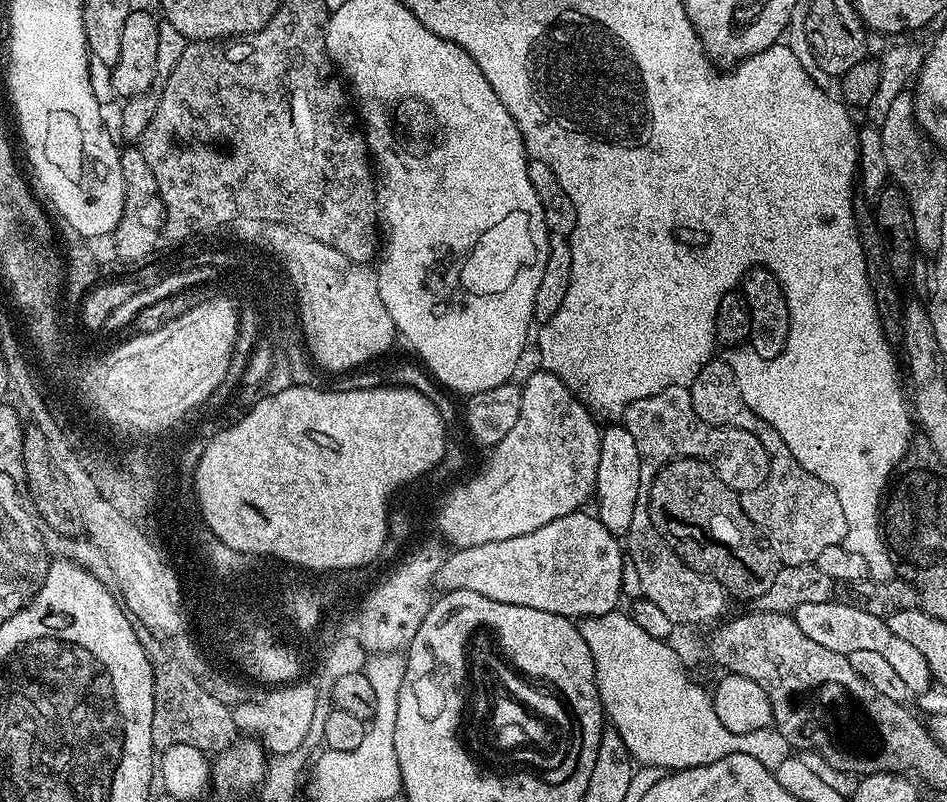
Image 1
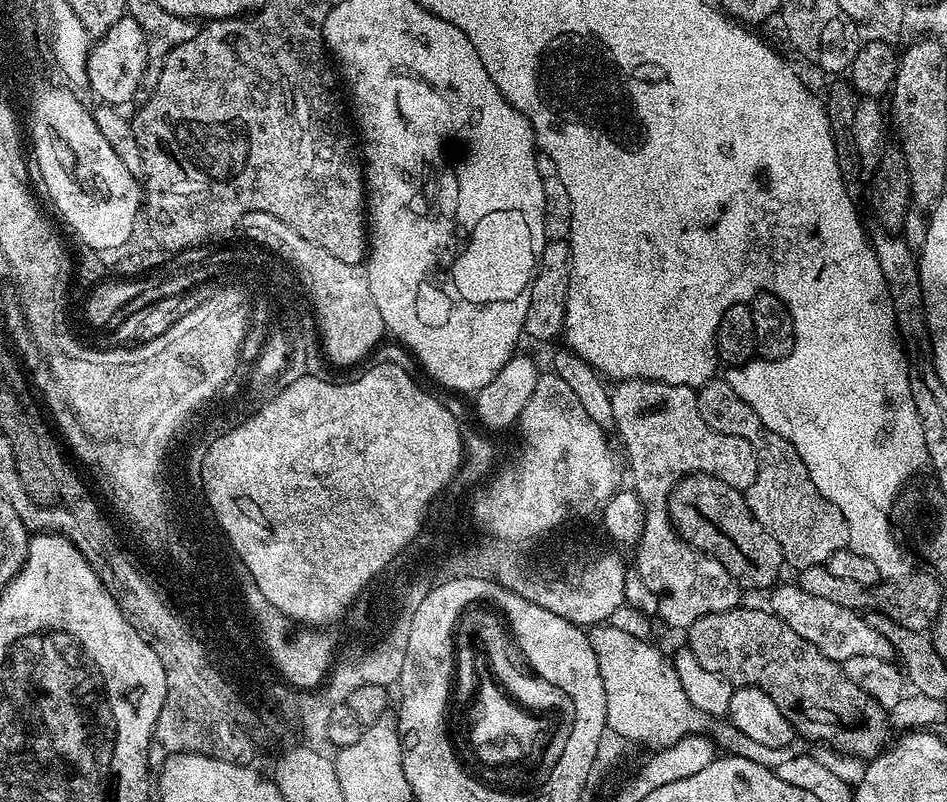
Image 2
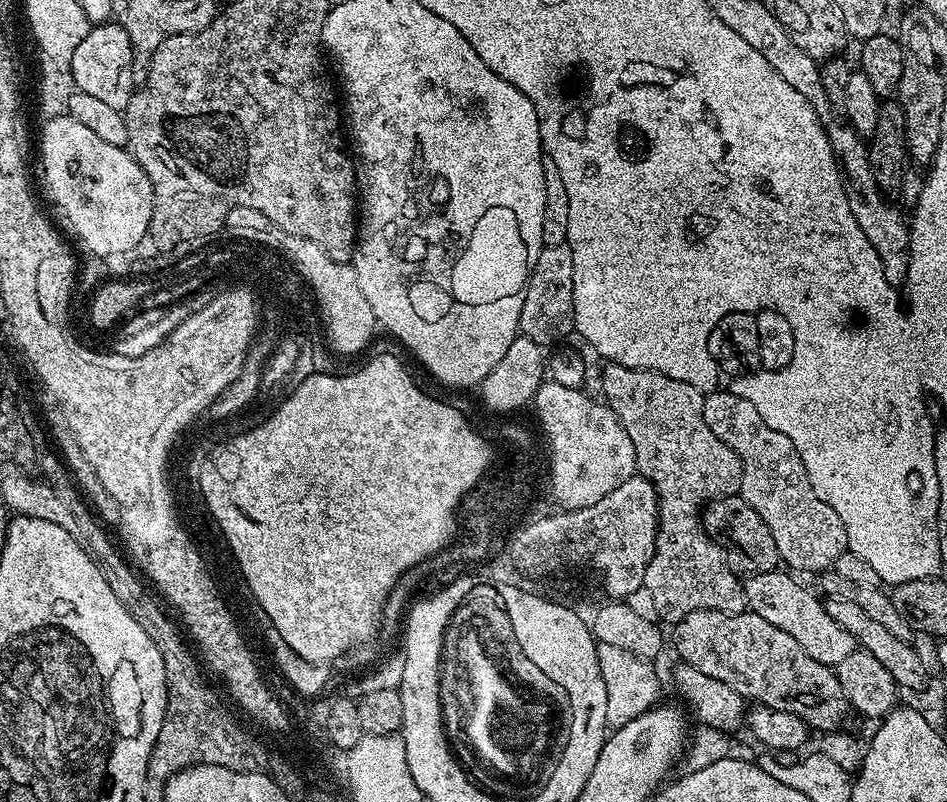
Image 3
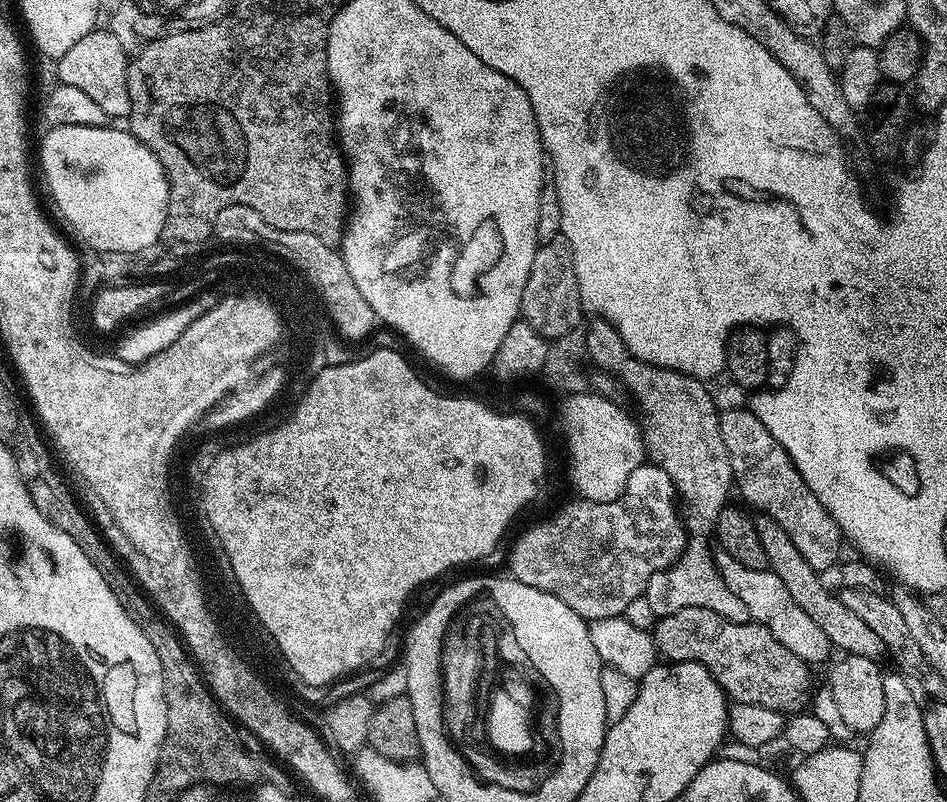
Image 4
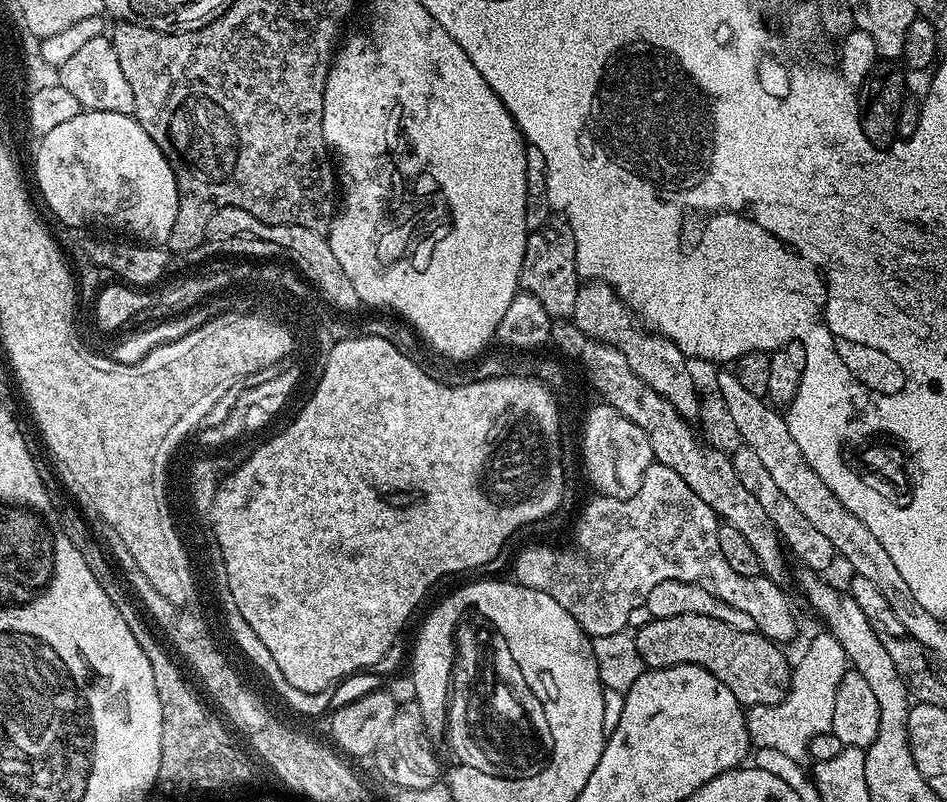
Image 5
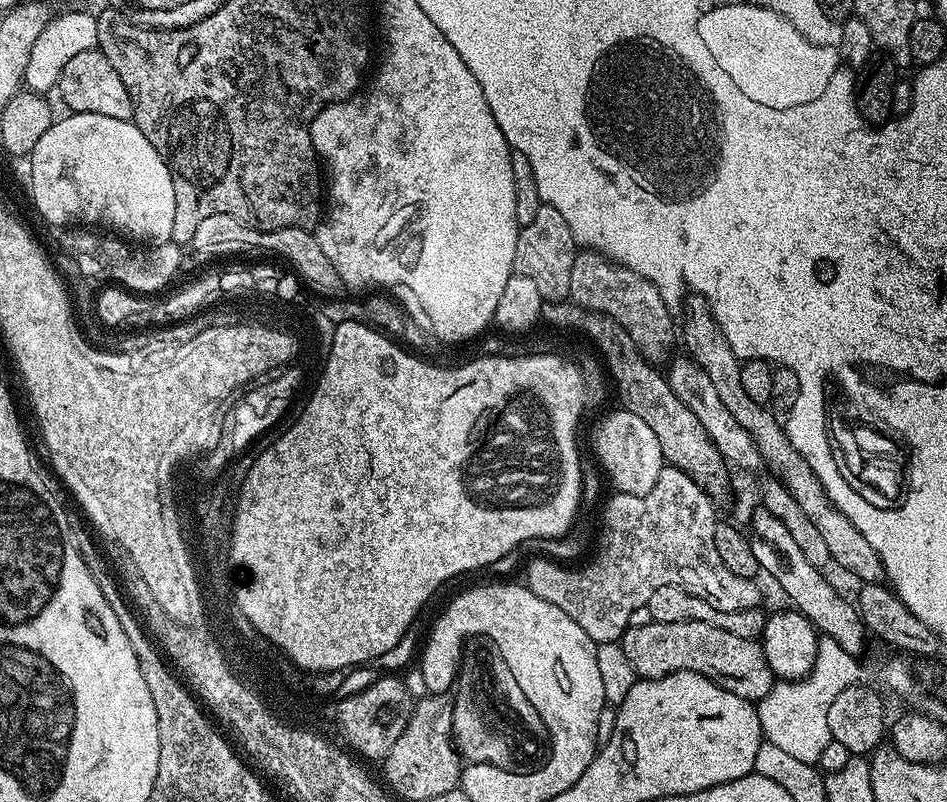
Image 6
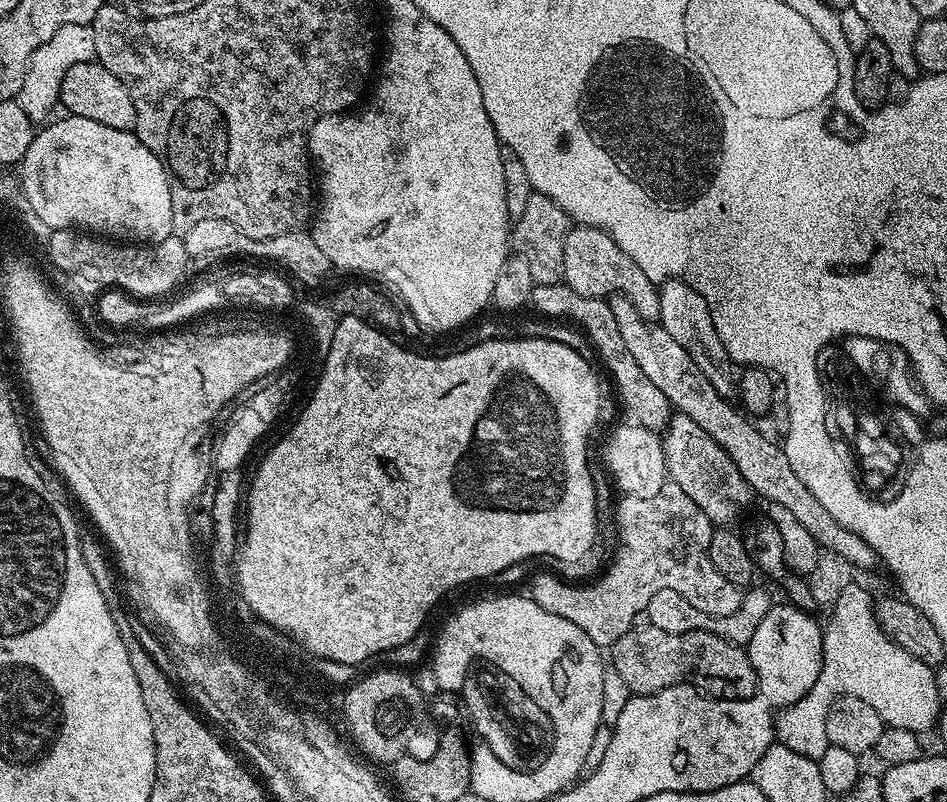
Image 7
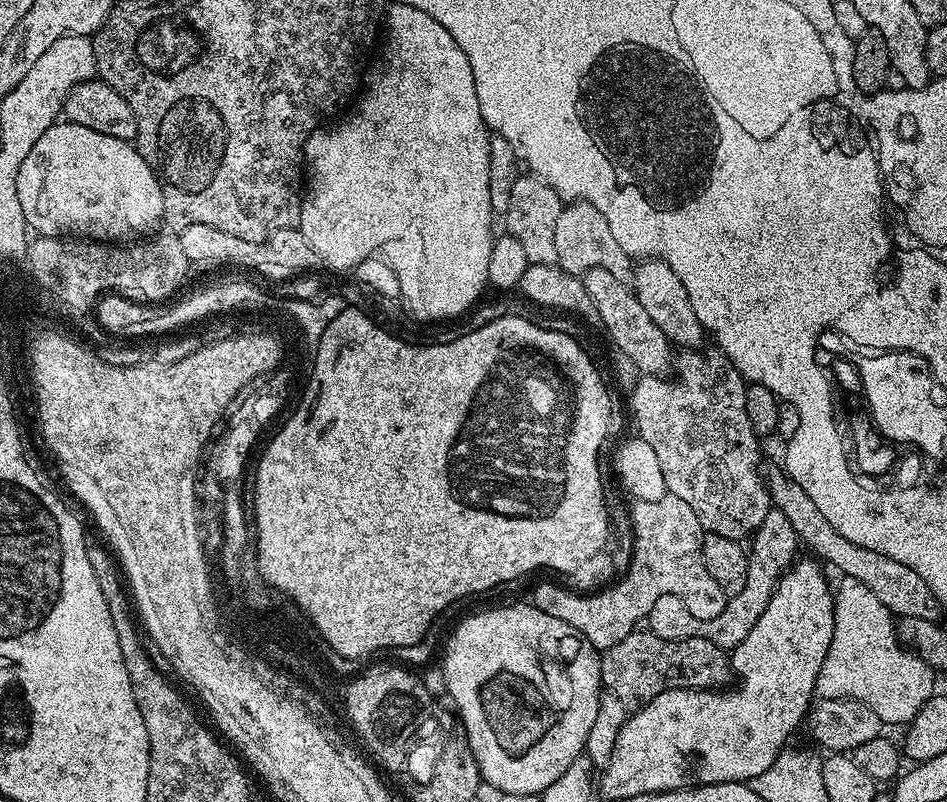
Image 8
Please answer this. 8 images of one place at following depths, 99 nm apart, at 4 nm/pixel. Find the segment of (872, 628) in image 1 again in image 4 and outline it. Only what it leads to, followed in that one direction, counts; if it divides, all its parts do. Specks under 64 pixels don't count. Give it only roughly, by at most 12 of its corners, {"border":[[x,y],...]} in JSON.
{"border":[[723,550],[716,569],[790,654],[809,666],[830,645],[778,574]]}

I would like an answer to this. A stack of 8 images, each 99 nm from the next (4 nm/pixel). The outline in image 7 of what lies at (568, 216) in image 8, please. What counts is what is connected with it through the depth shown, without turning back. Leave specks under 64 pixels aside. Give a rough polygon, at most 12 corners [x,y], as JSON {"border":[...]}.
{"border":[[569,227],[563,283],[659,321],[660,290],[603,228]]}

